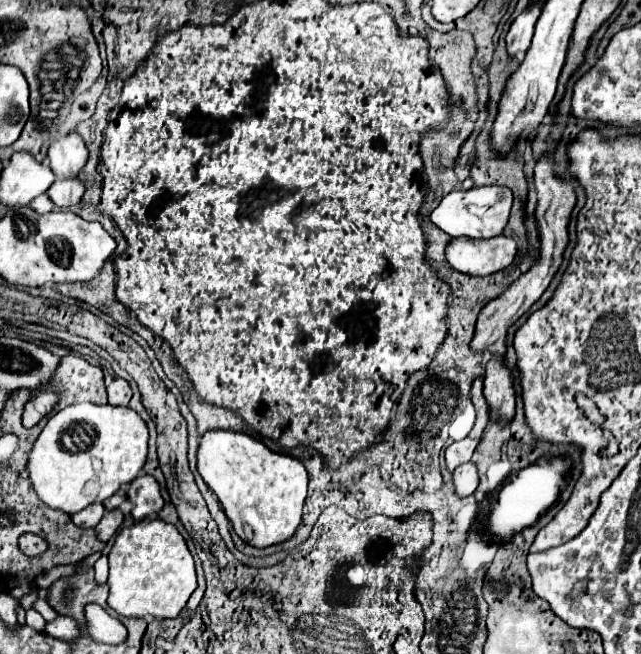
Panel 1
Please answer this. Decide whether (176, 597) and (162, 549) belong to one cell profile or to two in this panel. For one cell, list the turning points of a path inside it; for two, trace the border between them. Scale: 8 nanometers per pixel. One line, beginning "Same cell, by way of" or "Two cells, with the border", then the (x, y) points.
Same cell, by way of (179, 575)

